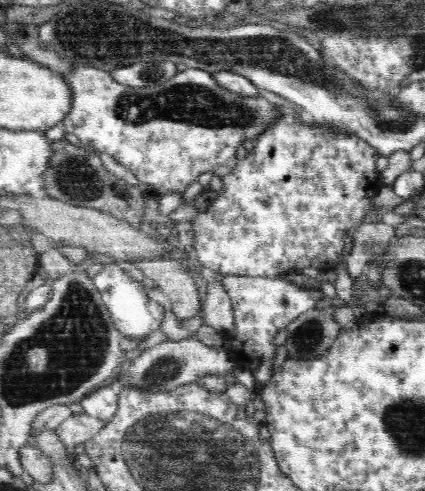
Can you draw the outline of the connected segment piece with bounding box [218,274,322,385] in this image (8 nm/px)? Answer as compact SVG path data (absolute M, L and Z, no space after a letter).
M226 274L222 275L218 282L222 283L224 291L228 293L234 309L232 344L223 344L223 348L228 348L227 353L234 362L234 367L250 370L256 381L266 385L274 374L272 366L274 366L276 345L272 339L278 334L280 328L286 328L302 313L315 308L319 302L318 298L322 296L318 291L319 285L288 276L262 277Z

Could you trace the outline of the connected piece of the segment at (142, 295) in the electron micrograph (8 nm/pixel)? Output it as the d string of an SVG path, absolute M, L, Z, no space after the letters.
M117 264L104 265L93 277L93 281L96 289L100 291L113 325L124 338L146 338L146 334L160 329L164 316L162 306L150 300L142 283L126 274Z

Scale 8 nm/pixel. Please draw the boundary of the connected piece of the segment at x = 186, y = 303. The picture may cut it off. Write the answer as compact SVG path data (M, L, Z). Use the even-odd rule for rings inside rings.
M176 256L148 261L132 261L143 272L144 277L155 280L170 299L173 313L180 320L190 320L200 312L200 294L192 274Z

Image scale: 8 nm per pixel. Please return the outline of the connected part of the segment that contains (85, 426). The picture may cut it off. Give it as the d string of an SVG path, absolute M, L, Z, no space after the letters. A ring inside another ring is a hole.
M72 413L55 430L57 438L64 443L64 447L72 451L93 438L107 424L103 419L94 418L87 413Z

